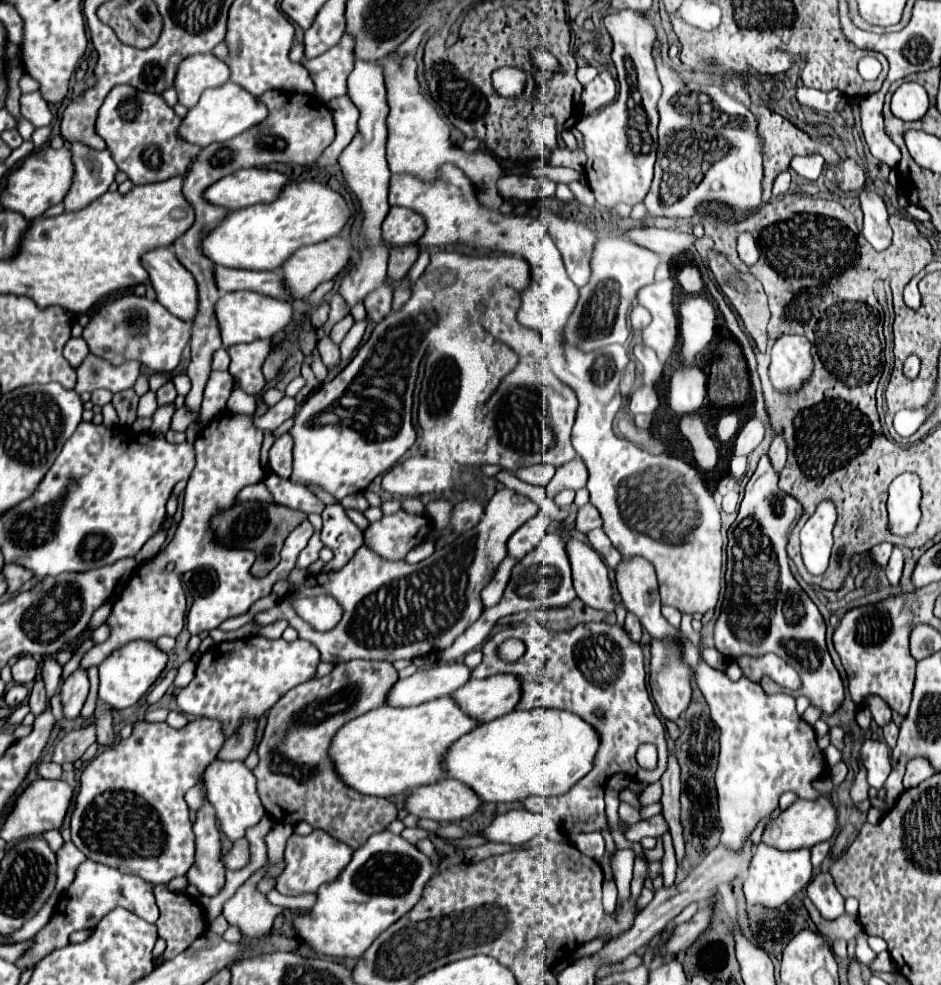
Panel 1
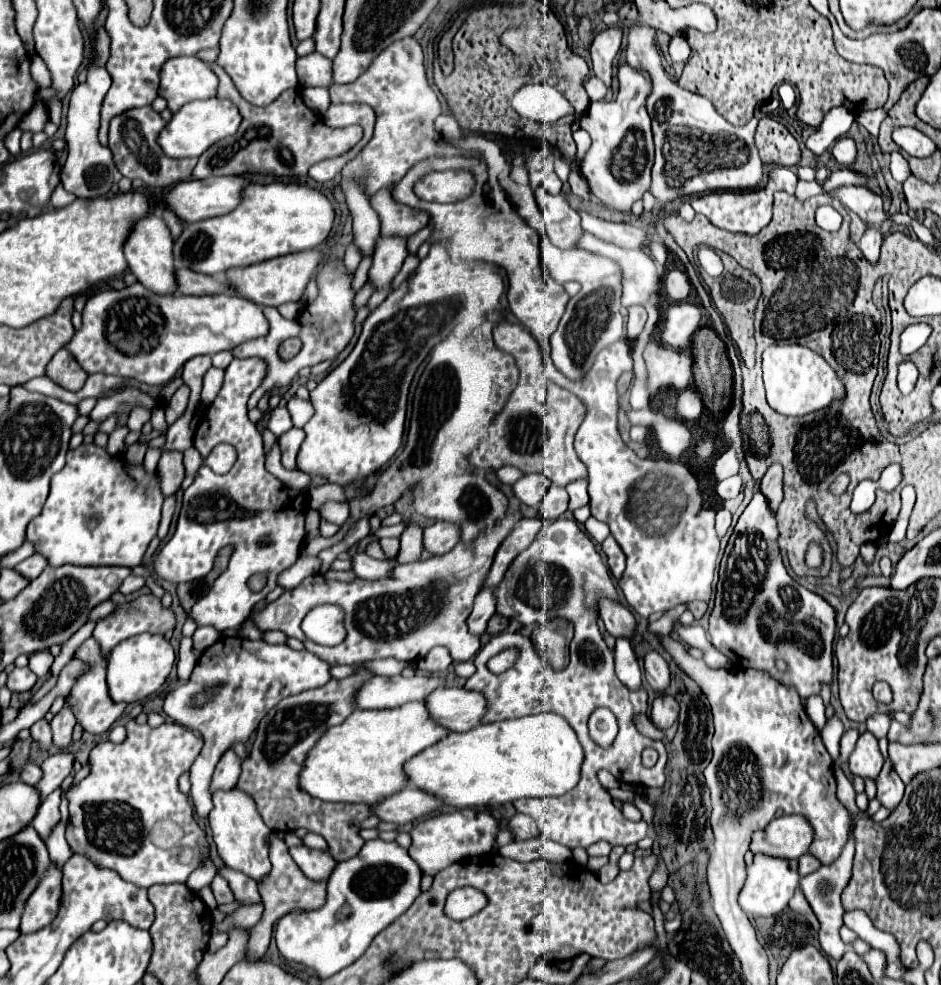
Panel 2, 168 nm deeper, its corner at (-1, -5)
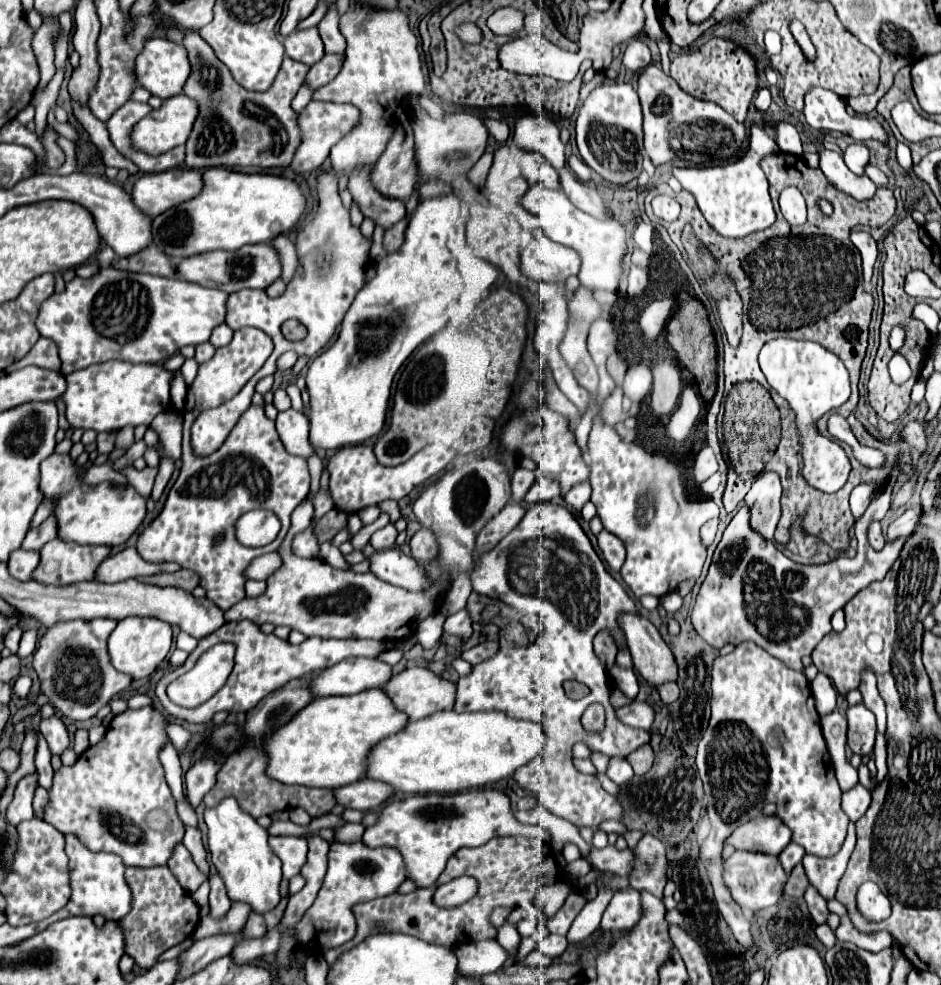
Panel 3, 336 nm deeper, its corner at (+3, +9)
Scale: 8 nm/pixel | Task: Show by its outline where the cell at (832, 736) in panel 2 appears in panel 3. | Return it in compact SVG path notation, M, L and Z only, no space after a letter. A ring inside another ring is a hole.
M818 674L812 680L812 694L816 702L816 710L820 716L826 716L836 710L836 688L832 686L832 680L826 674Z

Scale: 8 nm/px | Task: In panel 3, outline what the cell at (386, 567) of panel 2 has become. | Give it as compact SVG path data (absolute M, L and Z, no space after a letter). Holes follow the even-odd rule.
M388 548L374 552L370 558L370 572L374 572L384 582L408 588L408 590L424 590L430 586L424 570L416 564L412 556L406 556L398 548Z

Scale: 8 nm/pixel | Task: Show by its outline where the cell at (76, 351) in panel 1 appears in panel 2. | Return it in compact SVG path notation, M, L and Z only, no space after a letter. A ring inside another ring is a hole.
M64 348L58 350L48 362L46 376L70 392L78 392L88 378L88 374L72 360L72 356L68 356L68 350Z

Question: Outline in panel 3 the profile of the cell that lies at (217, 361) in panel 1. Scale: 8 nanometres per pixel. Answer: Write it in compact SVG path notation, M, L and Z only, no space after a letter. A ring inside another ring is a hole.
M220 324L220 326L218 326L214 332L212 332L210 342L212 342L212 346L214 346L214 348L222 348L222 346L230 344L232 336L234 336L234 332L232 332L232 330L230 330L226 324Z

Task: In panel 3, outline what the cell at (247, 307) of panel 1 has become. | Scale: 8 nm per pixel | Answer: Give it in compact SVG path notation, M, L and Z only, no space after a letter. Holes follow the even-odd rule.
M102 268L100 274L84 280L74 278L66 284L66 292L52 294L40 308L36 326L44 338L52 338L60 348L62 374L88 368L108 360L124 360L132 364L160 364L178 354L182 346L204 344L210 332L224 324L228 294L218 288L204 288L182 278L160 278L150 274L134 274L116 268Z

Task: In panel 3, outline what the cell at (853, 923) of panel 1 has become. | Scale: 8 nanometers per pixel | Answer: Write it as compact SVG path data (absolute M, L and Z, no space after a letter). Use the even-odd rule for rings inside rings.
M798 864L788 876L788 882L784 886L784 893L788 894L788 896L794 896L794 898L802 898L808 886L809 881L806 874L804 874L804 868L802 868L802 864Z

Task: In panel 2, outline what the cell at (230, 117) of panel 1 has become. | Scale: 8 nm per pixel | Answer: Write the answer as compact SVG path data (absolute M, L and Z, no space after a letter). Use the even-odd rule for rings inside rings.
M220 98L194 100L184 104L172 116L172 120L158 134L156 142L168 158L192 158L192 156L200 156L216 140L232 136L238 130L238 126L240 126L240 112L228 100L220 100Z

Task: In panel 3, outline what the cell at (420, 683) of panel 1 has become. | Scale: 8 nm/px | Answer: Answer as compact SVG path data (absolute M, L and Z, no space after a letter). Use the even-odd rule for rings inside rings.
M346 658L336 666L318 672L312 682L312 692L316 692L316 696L346 696L368 688L382 688L384 684L390 682L392 676L394 676L394 668L378 658Z

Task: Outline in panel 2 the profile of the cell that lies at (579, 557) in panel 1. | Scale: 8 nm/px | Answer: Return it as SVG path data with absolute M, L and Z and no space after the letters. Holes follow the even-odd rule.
M600 600L600 618L604 620L606 630L614 638L632 640L634 630L636 630L636 620L634 620L634 614L626 606L614 600Z

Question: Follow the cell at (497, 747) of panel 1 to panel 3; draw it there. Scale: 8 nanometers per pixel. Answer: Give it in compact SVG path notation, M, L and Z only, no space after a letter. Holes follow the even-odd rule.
M454 710L436 712L424 720L410 722L400 734L394 734L374 746L368 758L368 778L388 782L398 792L424 794L424 792L464 792L470 788L484 788L504 778L514 776L520 766L532 762L544 750L544 726L532 720L518 720L504 712L472 712L458 714Z

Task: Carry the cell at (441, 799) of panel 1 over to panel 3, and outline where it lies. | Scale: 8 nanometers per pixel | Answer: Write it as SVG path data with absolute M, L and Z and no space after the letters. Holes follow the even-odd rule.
M362 778L354 784L334 790L334 792L336 792L338 804L342 804L346 808L362 810L362 812L368 812L368 810L384 804L394 794L392 786L384 786L384 782L372 782L370 778Z

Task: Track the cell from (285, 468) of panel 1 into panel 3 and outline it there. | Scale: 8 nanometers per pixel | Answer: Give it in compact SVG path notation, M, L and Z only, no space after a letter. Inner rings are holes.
M292 408L280 412L276 418L276 430L284 448L288 448L290 454L306 460L316 454L308 442L308 418L304 416L304 412L296 412Z

